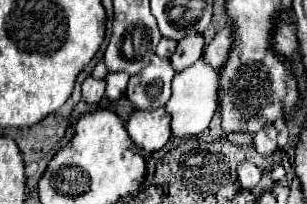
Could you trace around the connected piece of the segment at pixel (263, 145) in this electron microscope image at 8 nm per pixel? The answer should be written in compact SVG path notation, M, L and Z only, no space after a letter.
M267 124L263 130L255 132L255 134L253 134L253 144L255 144L255 148L257 148L261 154L271 156L271 154L279 148L279 146L277 146L277 130L275 130L275 126Z

